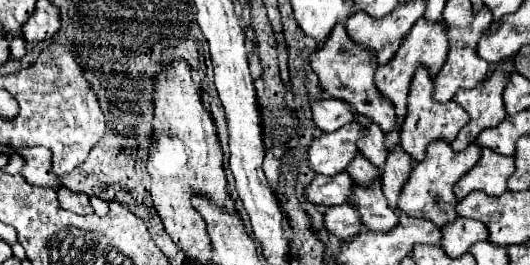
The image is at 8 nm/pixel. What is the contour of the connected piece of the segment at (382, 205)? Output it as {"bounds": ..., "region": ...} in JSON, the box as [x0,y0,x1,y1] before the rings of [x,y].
{"bounds":[350,182,398,230],"region":[[[374,182],[370,190],[356,186],[350,204],[360,210],[362,222],[368,230],[392,230],[398,224],[398,216],[386,206],[386,198],[378,182]]]}

